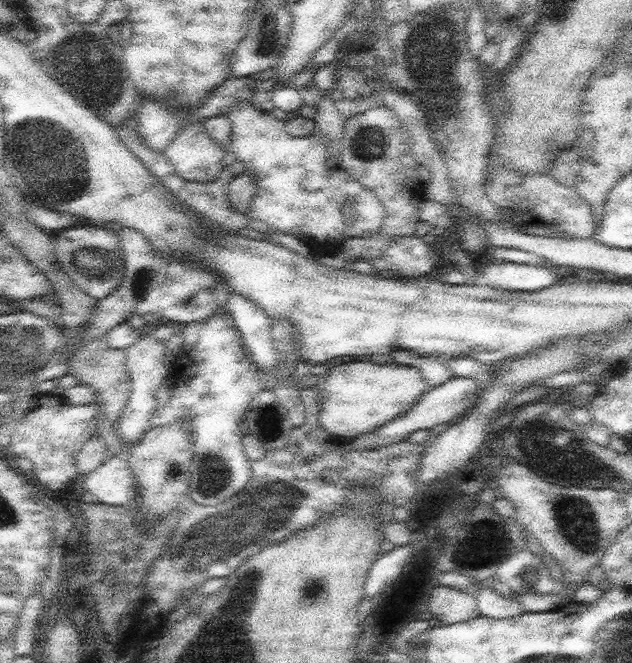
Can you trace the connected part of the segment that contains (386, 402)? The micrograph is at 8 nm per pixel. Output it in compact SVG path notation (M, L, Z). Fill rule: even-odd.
M355 361L342 363L330 369L326 380L322 382L324 388L324 401L319 404L318 422L330 436L336 438L350 438L370 433L384 424L398 418L404 412L410 410L410 407L422 399L422 395L428 391L428 385L425 384L418 368L408 365L396 365L394 363L384 363L384 365L372 362Z

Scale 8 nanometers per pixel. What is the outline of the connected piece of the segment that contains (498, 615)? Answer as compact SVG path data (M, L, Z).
M481 588L476 591L477 604L481 616L496 620L518 617L524 612L524 606L511 598L500 596L494 588Z

